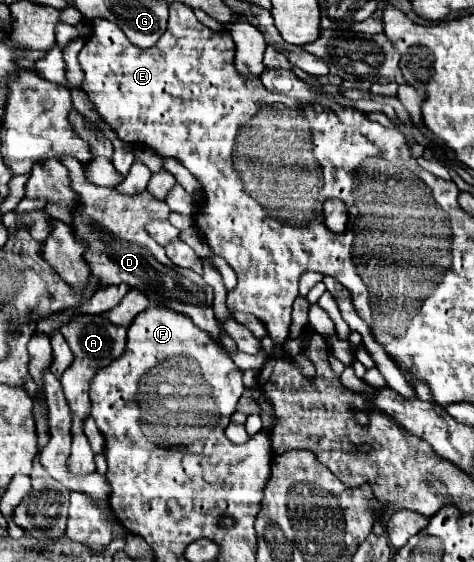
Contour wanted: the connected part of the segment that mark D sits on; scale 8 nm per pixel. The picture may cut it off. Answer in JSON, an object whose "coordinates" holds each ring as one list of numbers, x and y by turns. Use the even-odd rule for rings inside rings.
{"coordinates":[[63,158,61,162,69,168,73,190,77,190,77,196,81,198,73,230,77,236,89,242,85,262,91,266,91,274,97,274,101,278,101,288,109,284,129,284,131,288,139,288,147,294,151,304,159,304,163,308,171,308,189,316,195,322,195,326,205,330,213,338,213,342,221,346,219,326,213,316,211,286,207,286,205,280,193,270,175,266,167,258,165,248,153,242,149,234,145,234,145,222,151,218,167,220,171,212,169,206,163,200,157,200,147,190,129,196,111,188,93,186,91,182,87,182,83,166,79,162,73,162,73,158]]}

